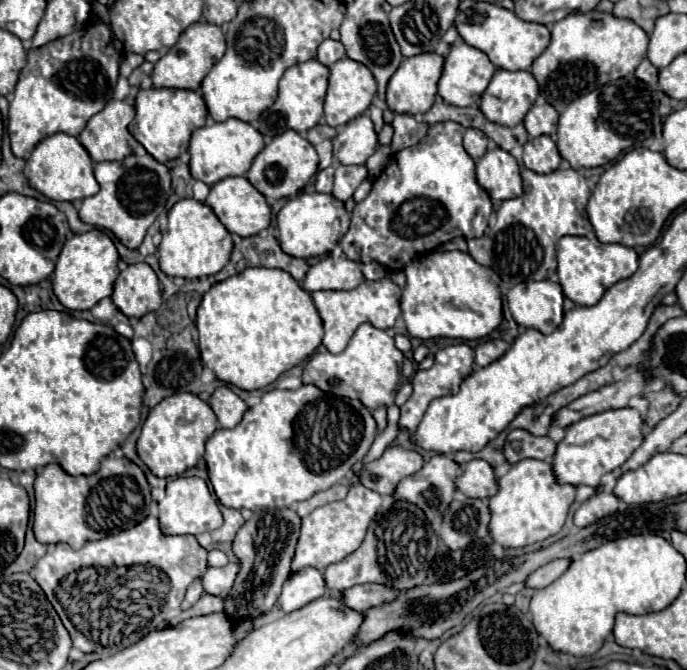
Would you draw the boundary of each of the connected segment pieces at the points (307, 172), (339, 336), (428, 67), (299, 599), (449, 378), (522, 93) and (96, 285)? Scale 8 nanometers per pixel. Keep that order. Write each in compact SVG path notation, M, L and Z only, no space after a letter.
M286 130L284 134L278 134L272 138L270 144L264 146L264 150L254 158L246 178L250 184L266 198L292 198L304 190L304 186L310 182L310 178L318 170L318 154L314 146L302 138L294 130Z
M382 278L376 282L364 280L358 288L348 290L348 292L334 292L334 290L314 292L312 300L314 300L314 306L318 308L318 312L322 316L322 322L324 322L326 334L324 334L322 344L332 354L340 354L346 348L348 340L352 338L354 330L360 324L368 322L374 328L388 330L388 328L394 328L394 322L400 316L400 288L390 278Z
M420 54L420 56L406 58L388 82L386 106L394 114L414 116L414 114L428 112L430 106L434 104L434 98L436 98L436 84L438 84L438 78L442 74L442 64L444 64L444 58L438 54Z
M304 568L284 582L278 606L284 612L292 612L324 594L326 594L326 580L322 572L316 568Z
M454 344L454 346L446 346L442 350L438 350L434 354L434 366L428 370L416 370L416 374L412 376L412 386L414 392L408 398L408 402L400 408L400 420L398 420L398 428L400 430L408 430L408 432L416 432L420 420L424 418L424 412L428 408L428 404L434 398L446 396L446 394L456 394L460 382L472 372L474 368L474 350L466 344Z
M496 70L480 98L480 110L490 122L512 128L524 120L536 98L538 84L530 72Z
M90 230L76 234L68 240L58 256L54 270L54 294L68 310L90 310L96 302L112 294L118 278L118 252L114 242L102 230Z

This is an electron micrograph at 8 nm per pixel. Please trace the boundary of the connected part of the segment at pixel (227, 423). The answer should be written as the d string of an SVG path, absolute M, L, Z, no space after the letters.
M228 386L216 388L214 394L210 396L208 404L216 414L220 428L234 428L242 420L244 412L248 408L246 402L240 396L236 396Z

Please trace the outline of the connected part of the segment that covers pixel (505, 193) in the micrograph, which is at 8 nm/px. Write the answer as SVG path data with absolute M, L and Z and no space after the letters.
M502 148L486 152L480 162L476 162L476 178L492 200L510 200L522 196L518 162Z

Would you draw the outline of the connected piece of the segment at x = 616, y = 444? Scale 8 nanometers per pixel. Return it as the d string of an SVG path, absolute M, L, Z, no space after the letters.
M622 408L622 410L606 410L600 414L592 414L582 418L576 424L566 428L566 438L558 444L554 456L554 472L556 478L564 484L588 484L598 486L600 478L606 472L620 468L630 454L642 444L644 420L636 408Z

